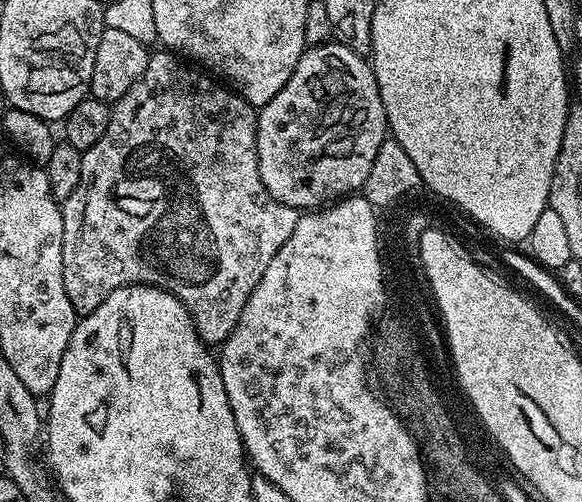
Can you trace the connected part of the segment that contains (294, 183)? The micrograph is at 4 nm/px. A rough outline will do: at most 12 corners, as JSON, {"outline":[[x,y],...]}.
{"outline":[[316,44],[258,109],[261,182],[358,193],[388,139],[364,57]]}

